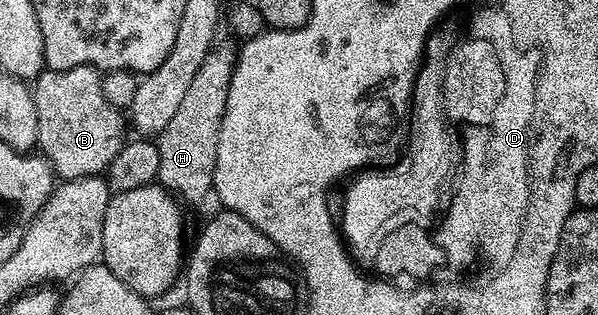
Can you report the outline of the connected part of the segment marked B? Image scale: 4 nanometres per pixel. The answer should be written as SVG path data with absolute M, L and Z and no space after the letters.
M76 66L72 70L43 70L33 81L34 105L36 106L36 126L41 155L48 161L55 177L63 181L79 180L85 176L102 176L109 168L112 158L121 150L123 113L106 101L102 93L102 76L92 66Z

